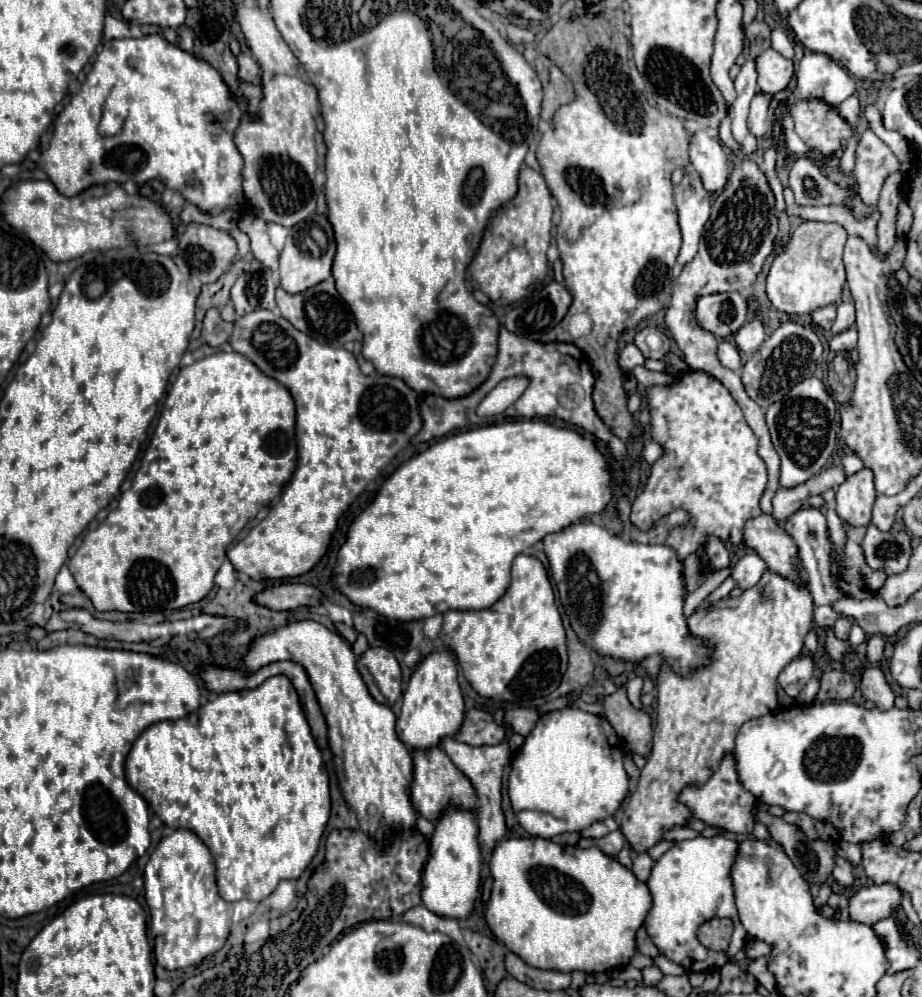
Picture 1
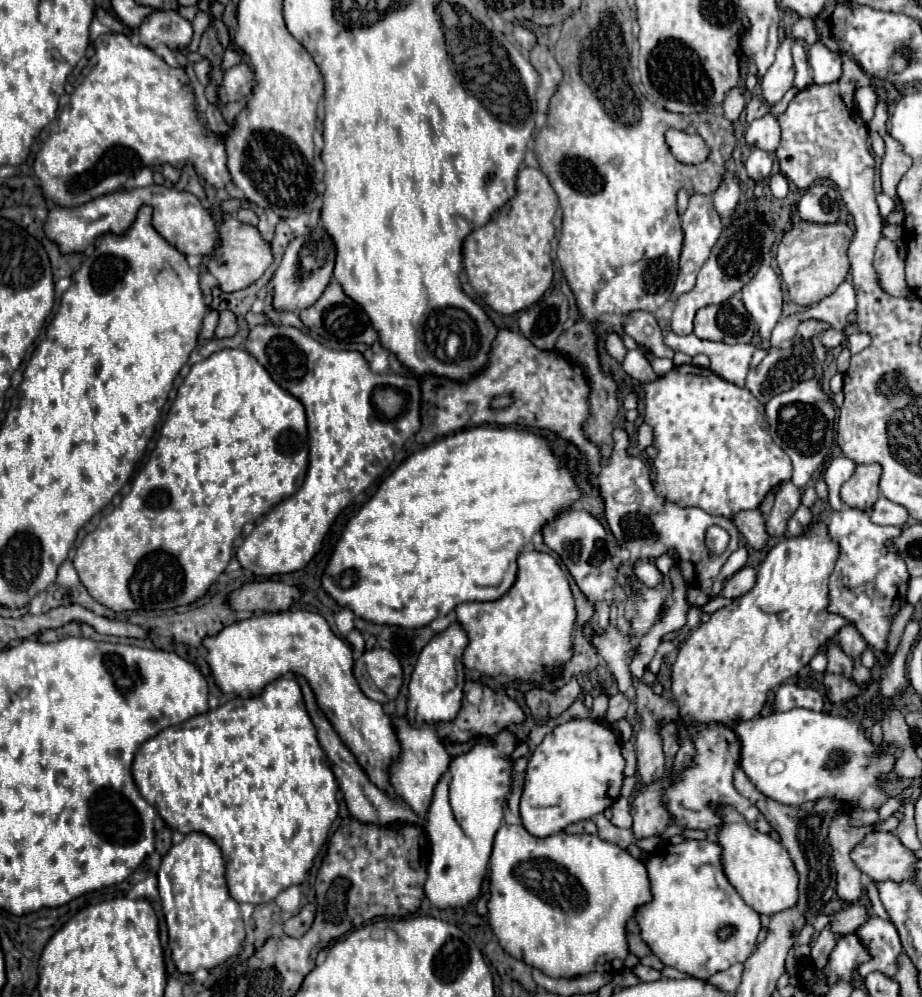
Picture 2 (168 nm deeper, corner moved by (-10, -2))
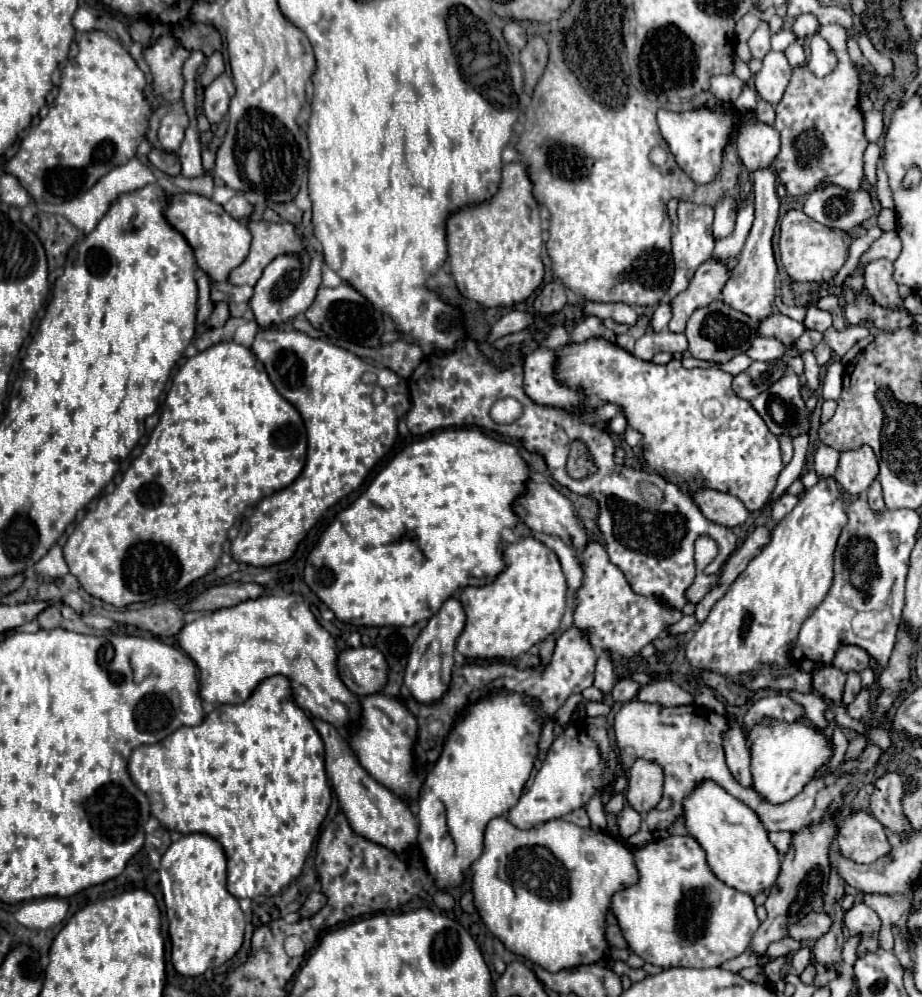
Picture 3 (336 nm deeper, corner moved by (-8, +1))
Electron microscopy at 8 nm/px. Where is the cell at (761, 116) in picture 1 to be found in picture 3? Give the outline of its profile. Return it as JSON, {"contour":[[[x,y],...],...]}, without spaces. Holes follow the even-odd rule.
{"contour":[[[746,113],[738,129],[736,147],[748,171],[762,165],[770,167],[780,149],[780,133],[772,125],[762,123],[754,113]]]}

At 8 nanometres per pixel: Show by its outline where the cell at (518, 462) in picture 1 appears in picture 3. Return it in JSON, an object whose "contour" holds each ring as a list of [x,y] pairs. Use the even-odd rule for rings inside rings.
{"contour":[[[444,429],[438,433],[432,433],[420,441],[414,441],[406,445],[370,483],[370,487],[348,507],[344,509],[336,521],[322,533],[318,545],[310,551],[304,567],[304,581],[308,587],[334,611],[334,615],[340,621],[352,623],[352,625],[366,625],[366,627],[384,627],[384,625],[394,625],[394,627],[410,627],[422,619],[430,619],[442,603],[450,597],[454,597],[460,589],[466,587],[482,587],[486,583],[492,583],[504,569],[504,557],[502,557],[502,529],[514,529],[520,519],[514,511],[516,497],[524,495],[524,489],[532,477],[530,465],[522,459],[518,447],[514,443],[504,443],[498,439],[492,439],[484,435],[480,429]]]}

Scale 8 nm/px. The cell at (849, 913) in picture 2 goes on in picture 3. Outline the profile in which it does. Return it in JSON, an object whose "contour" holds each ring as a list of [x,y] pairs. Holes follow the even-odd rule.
{"contour":[[[810,913],[800,923],[790,927],[790,935],[798,941],[820,939],[830,931],[830,927],[832,927],[832,917],[828,913]]]}

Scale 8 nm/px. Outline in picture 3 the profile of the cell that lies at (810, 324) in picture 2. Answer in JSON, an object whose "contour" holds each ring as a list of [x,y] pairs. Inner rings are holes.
{"contour":[[[774,313],[768,319],[764,319],[760,323],[760,335],[764,337],[778,337],[784,343],[792,343],[794,339],[798,339],[802,333],[806,331],[806,327],[786,315]]]}

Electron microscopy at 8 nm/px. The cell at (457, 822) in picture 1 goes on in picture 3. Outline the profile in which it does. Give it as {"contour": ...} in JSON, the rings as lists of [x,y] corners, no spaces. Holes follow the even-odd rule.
{"contour":[[[502,691],[502,693],[482,697],[482,701],[476,701],[474,705],[468,705],[464,717],[450,731],[450,739],[446,739],[440,759],[427,773],[417,800],[420,805],[420,811],[417,814],[417,820],[420,823],[418,847],[424,857],[428,873],[434,877],[434,883],[440,889],[458,887],[464,881],[464,873],[482,855],[486,825],[494,817],[506,815],[506,811],[516,805],[518,797],[522,795],[524,783],[528,781],[534,767],[534,755],[538,753],[536,745],[538,745],[540,729],[542,729],[542,723],[538,721],[536,701],[518,693]]]}

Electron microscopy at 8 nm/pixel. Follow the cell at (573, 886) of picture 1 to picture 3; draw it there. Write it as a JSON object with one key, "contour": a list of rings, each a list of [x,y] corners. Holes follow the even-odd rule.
{"contour":[[[496,817],[484,833],[484,853],[472,865],[474,905],[482,921],[504,947],[530,959],[550,973],[610,959],[606,941],[606,913],[612,907],[612,895],[638,883],[634,853],[620,839],[604,831],[590,831],[564,819],[546,821],[534,829],[520,831],[506,817]]]}

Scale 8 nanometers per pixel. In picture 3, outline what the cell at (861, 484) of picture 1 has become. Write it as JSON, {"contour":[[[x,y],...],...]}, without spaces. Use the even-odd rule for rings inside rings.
{"contour":[[[864,445],[862,449],[842,453],[834,479],[840,483],[842,491],[850,495],[862,495],[868,491],[878,475],[878,459],[874,451]]]}

